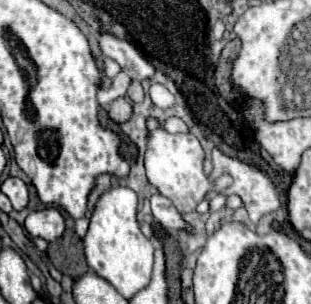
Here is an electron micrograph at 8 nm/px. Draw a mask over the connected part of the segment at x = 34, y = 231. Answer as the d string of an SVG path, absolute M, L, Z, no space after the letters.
M46 208L38 212L30 212L30 216L24 222L26 232L36 238L44 238L46 242L54 242L64 232L64 218L56 208Z

